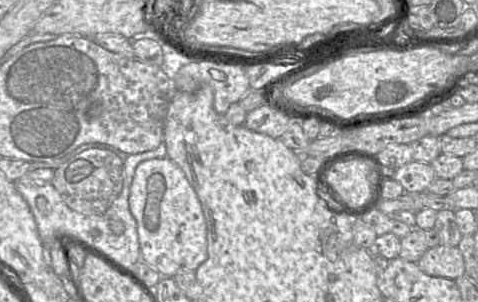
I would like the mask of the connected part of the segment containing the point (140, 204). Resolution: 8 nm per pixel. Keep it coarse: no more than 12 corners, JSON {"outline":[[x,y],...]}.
{"outline":[[168,157],[137,166],[129,209],[162,277],[207,259],[207,224]]}

